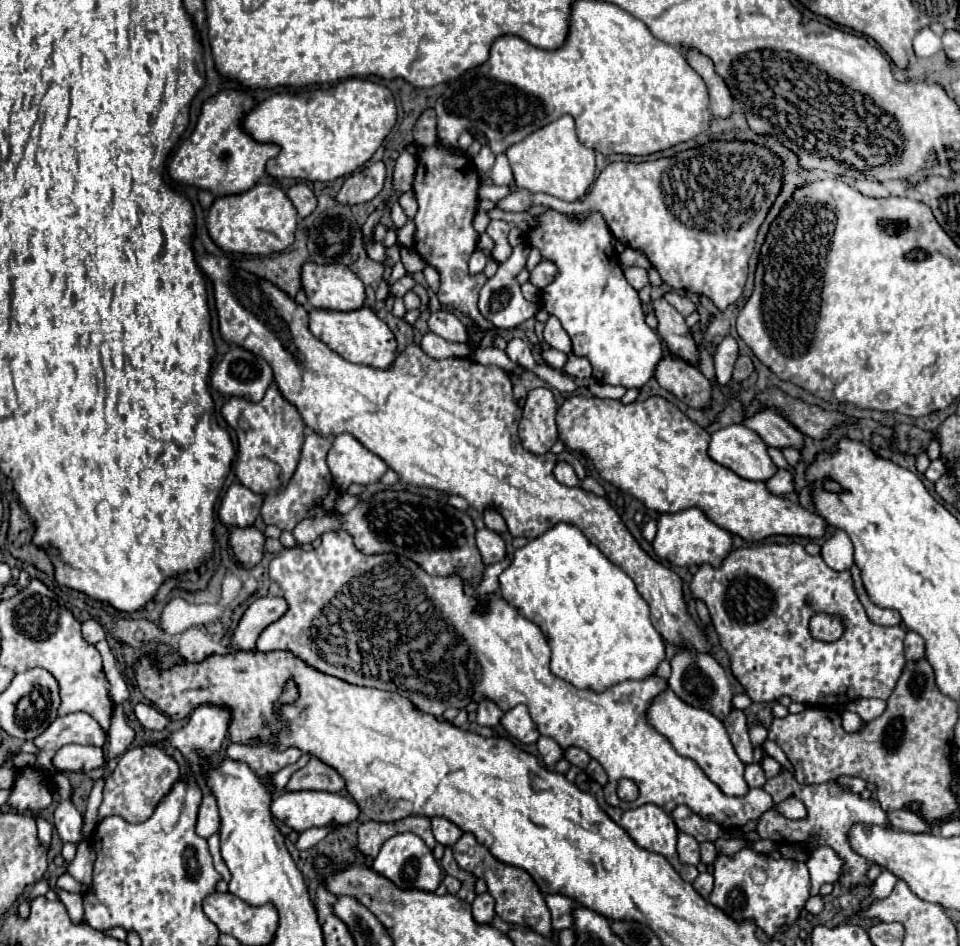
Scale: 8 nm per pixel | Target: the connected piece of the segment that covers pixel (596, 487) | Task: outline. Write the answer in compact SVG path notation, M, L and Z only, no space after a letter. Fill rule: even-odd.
M587 476L584 480L582 480L580 482L580 486L584 490L589 491L597 496L604 497L606 495L604 488L591 476Z

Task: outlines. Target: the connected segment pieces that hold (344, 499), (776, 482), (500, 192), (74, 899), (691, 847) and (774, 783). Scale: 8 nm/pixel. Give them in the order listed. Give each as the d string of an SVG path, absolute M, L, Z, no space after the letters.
M343 493L343 495L339 497L339 501L337 501L337 511L339 511L339 513L349 513L357 503L359 503L359 497L351 497L351 495Z
M779 469L767 483L767 489L775 495L785 495L785 493L791 493L795 489L795 483L793 483L793 475L785 469Z
M481 185L481 189L479 189L479 197L481 199L489 199L489 201L493 201L493 203L497 203L497 201L501 201L503 197L507 197L511 193L511 189L509 187L505 187L505 185Z
M54 889L61 899L61 903L65 905L67 913L69 913L69 919L73 923L81 923L83 921L83 897L77 895L77 893L70 893L64 890Z
M679 833L679 841L677 841L677 853L681 863L685 865L697 865L699 859L699 843L695 841L695 837L687 835L687 833Z
M783 769L781 775L769 779L763 789L773 797L775 805L785 801L789 795L797 797L803 801L803 805L807 807L807 817L803 821L791 821L785 819L783 815L779 815L773 809L769 809L767 813L763 813L757 819L757 833L761 835L761 839L769 839L775 841L776 845L791 845L804 843L808 850L812 850L819 845L831 847L833 851L837 851L837 855L841 855L841 859L845 859L845 875L841 875L841 883L843 887L853 887L853 885L865 885L871 887L873 881L867 877L869 871L869 861L861 855L857 855L857 851L851 849L849 845L849 829L857 823L861 825L879 825L879 827L889 827L889 819L885 819L885 811L881 809L881 805L877 803L877 799L861 799L859 795L847 793L843 787L839 787L835 781L827 781L821 785L801 785L795 781L795 777Z

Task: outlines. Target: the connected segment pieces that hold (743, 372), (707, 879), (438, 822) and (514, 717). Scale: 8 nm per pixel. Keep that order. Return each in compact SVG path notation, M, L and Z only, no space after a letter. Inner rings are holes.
M739 355L737 363L735 363L735 369L733 369L733 381L739 383L739 381L747 379L747 377L751 375L751 371L753 371L753 363L751 363L751 359L745 357L745 355Z
M699 873L699 877L693 881L693 887L699 891L701 897L709 897L711 889L713 889L713 875L711 873Z
M433 817L431 825L433 825L433 835L435 835L437 843L441 843L445 847L455 845L457 839L463 835L463 831L455 823L451 823L451 821L443 819L443 817Z
M517 705L511 711L507 711L501 725L507 729L507 733L511 737L515 737L521 743L529 745L529 743L537 743L537 739L539 739L537 725L533 723L525 705Z

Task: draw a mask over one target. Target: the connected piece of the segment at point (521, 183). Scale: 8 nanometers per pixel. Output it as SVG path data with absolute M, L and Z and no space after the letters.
M563 115L557 121L537 129L521 143L511 145L505 155L511 163L517 187L533 193L547 193L571 203L583 199L595 181L595 151L579 143L571 115Z

